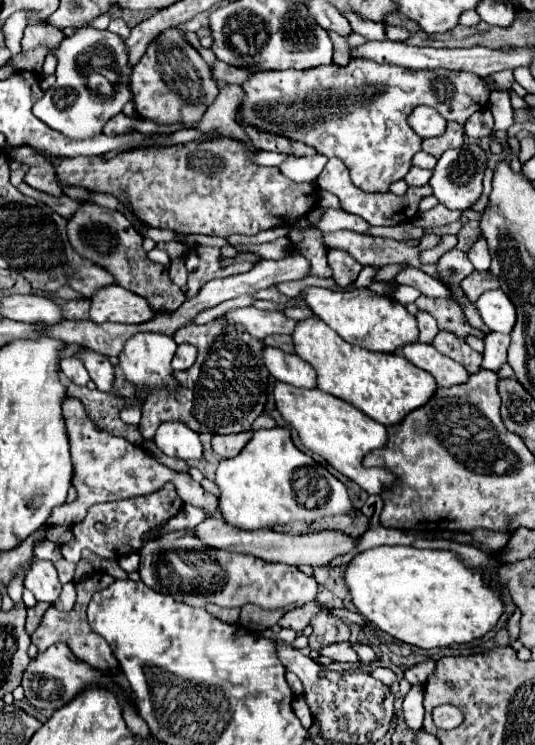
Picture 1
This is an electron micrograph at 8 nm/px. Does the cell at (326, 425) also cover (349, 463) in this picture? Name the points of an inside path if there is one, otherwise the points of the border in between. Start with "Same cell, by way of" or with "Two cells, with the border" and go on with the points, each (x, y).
Same cell, by way of (336, 440)

